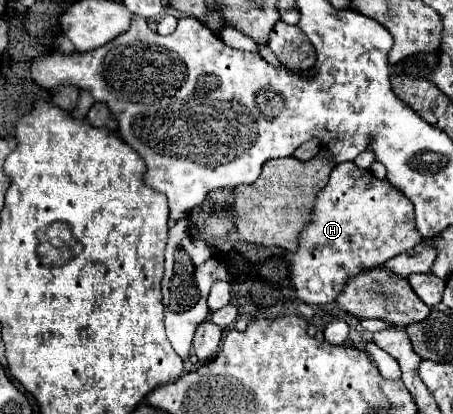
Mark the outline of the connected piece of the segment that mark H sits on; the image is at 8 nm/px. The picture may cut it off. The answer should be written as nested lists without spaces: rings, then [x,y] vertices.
[[[341,162],[333,168],[329,184],[319,192],[313,220],[303,230],[299,250],[293,256],[291,278],[297,296],[305,304],[317,306],[335,302],[349,278],[385,264],[389,258],[415,248],[421,240],[411,200],[387,180],[375,178],[371,170],[359,170],[353,162]]]

